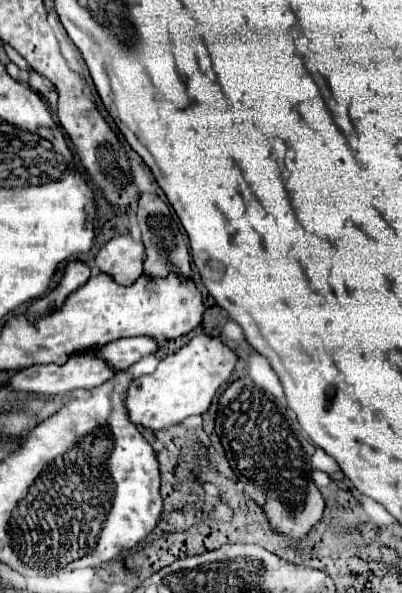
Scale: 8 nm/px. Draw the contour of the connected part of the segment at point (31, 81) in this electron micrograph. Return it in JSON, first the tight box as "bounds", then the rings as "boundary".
{"bounds":[28,69,58,107],"boundary":[[[28,69],[28,85],[38,91],[50,107],[56,107],[56,101],[58,101],[58,93],[56,93],[56,87],[52,85],[52,81],[48,81],[44,75],[36,73],[34,69]]]}

